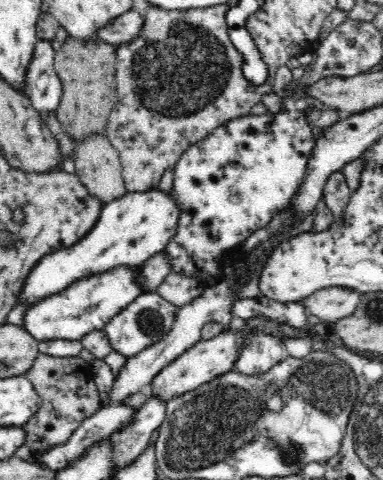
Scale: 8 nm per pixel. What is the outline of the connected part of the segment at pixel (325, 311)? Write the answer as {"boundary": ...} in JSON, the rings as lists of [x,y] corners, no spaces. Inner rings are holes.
{"boundary":[[[327,286],[304,298],[308,314],[318,316],[323,324],[330,324],[353,314],[362,297],[361,292],[344,286]]]}

